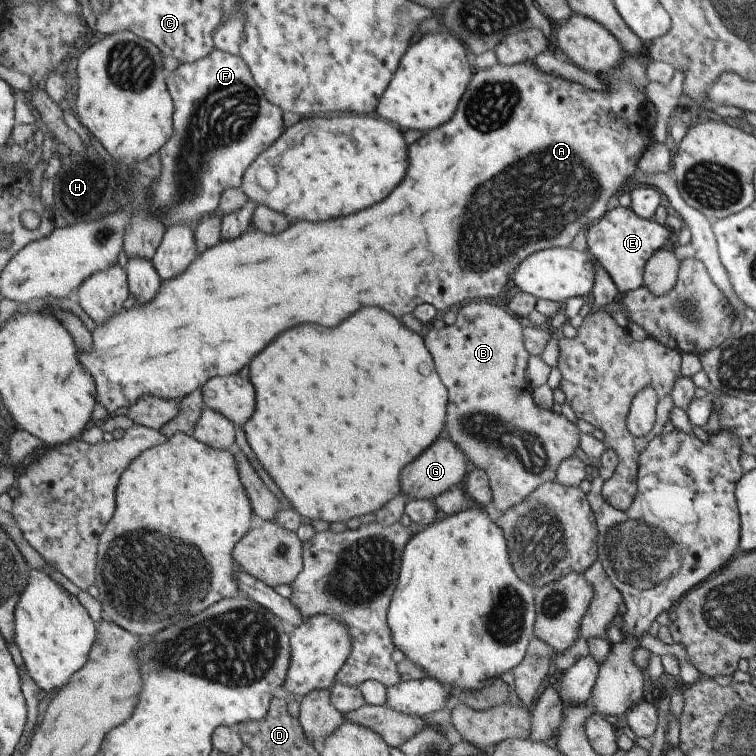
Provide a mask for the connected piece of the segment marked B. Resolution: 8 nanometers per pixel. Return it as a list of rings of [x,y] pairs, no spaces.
[[[470,301],[469,304],[463,305],[458,310],[458,319],[453,325],[447,325],[444,329],[429,328],[425,336],[425,344],[435,360],[435,368],[437,374],[441,376],[443,384],[447,386],[449,392],[449,406],[447,406],[447,418],[445,418],[445,426],[448,437],[467,454],[467,458],[474,465],[474,468],[481,468],[487,472],[489,476],[489,484],[493,489],[494,507],[502,512],[508,511],[509,508],[518,505],[523,500],[528,499],[543,483],[556,481],[557,471],[561,464],[568,458],[573,458],[575,450],[580,448],[581,437],[584,435],[573,422],[570,422],[562,414],[557,414],[552,410],[545,410],[533,398],[532,385],[527,380],[527,368],[529,368],[529,351],[525,346],[523,324],[519,324],[519,318],[515,314],[509,314],[501,305],[497,306],[497,302],[492,301]]]

